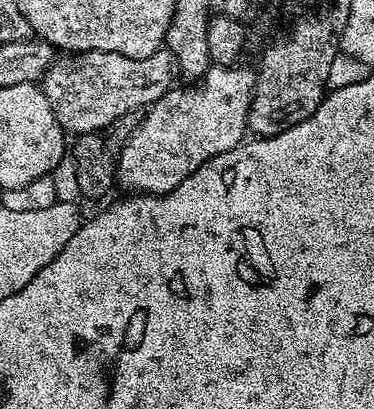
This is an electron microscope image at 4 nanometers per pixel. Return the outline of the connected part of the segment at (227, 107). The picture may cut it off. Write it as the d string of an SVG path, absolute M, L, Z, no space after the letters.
M212 65L194 84L187 84L184 90L167 90L149 107L119 153L117 182L127 189L124 191L167 194L201 164L244 141L256 71L243 65Z

